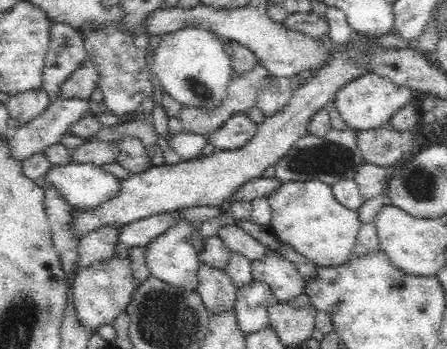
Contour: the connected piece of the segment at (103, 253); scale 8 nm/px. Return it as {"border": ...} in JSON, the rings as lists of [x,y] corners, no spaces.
{"border":[[[116,221],[116,223],[104,223],[102,227],[96,227],[88,232],[81,239],[79,245],[79,265],[86,267],[92,263],[102,263],[102,261],[112,257],[116,243],[118,243],[121,227],[121,223]]]}

